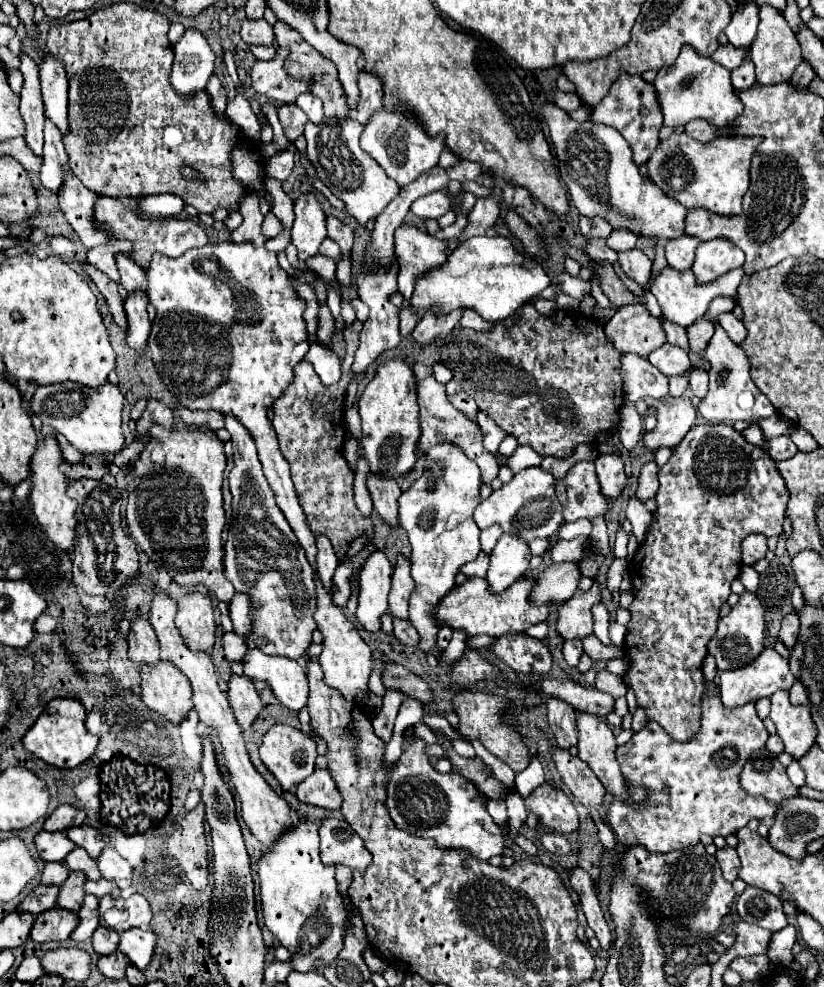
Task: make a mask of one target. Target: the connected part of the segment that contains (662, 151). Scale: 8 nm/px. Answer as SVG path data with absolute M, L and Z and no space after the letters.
M674 133L662 141L648 159L652 181L670 197L678 199L686 209L706 207L720 215L740 215L742 197L750 187L750 165L760 137L716 137L714 141L700 143L686 133Z

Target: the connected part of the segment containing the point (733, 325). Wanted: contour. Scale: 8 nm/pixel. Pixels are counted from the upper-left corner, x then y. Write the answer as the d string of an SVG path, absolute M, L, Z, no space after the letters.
M722 313L720 315L720 325L726 329L728 337L734 341L734 343L742 343L744 337L746 337L746 327L742 325L740 319L736 319L732 313Z

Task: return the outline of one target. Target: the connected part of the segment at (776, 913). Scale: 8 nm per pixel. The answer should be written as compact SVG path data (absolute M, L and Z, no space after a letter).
M746 887L736 901L736 911L740 919L774 933L788 925L788 919L782 911L782 901L776 895L756 887Z

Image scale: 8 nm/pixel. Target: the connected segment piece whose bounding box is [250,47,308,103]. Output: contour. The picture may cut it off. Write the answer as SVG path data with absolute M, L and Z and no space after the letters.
M280 47L272 61L256 61L250 71L252 87L260 95L266 95L270 101L294 103L300 93L308 91L308 83L296 81L284 73L282 63L286 55L288 55L288 49Z

